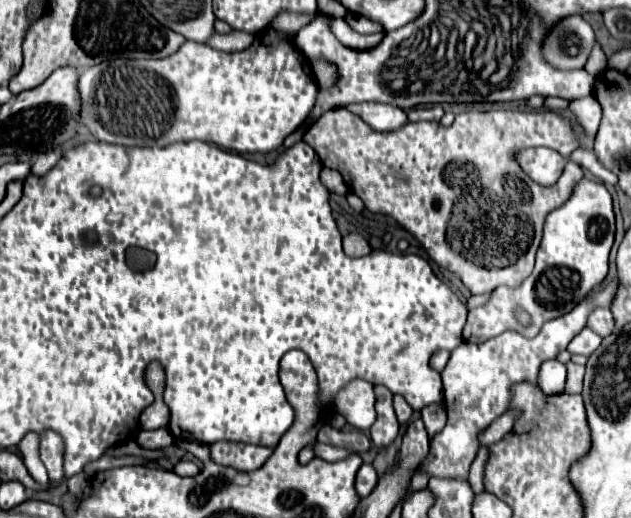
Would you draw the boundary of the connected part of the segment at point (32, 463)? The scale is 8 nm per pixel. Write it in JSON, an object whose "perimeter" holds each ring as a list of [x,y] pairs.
{"perimeter":[[[27,433],[23,437],[23,441],[17,445],[17,449],[21,451],[23,455],[23,461],[31,473],[31,477],[39,483],[39,485],[47,485],[49,483],[49,477],[47,477],[47,471],[39,459],[39,435],[37,433]]]}

